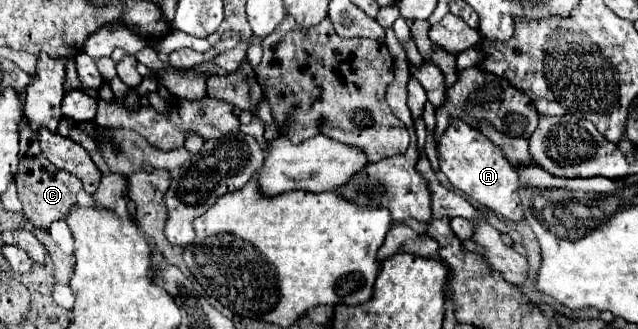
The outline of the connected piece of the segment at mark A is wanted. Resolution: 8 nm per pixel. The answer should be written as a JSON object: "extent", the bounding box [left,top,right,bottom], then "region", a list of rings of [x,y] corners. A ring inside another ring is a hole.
{"extent":[438,121,524,223],"region":[[[450,121],[450,127],[442,133],[438,141],[440,171],[450,179],[452,187],[462,191],[478,207],[494,211],[506,221],[520,223],[524,219],[524,209],[520,205],[520,179],[516,169],[502,157],[502,151],[478,129],[470,129],[464,121]]]}

